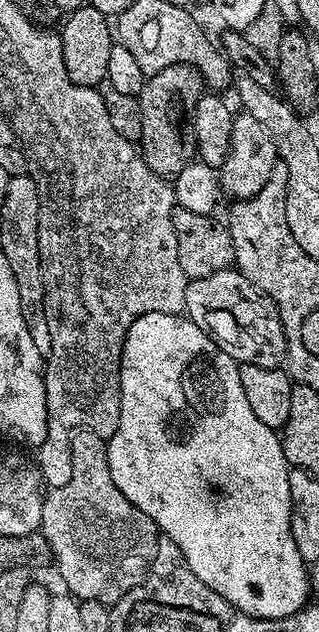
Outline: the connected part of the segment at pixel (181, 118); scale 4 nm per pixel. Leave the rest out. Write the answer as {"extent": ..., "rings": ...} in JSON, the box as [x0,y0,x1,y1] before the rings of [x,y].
{"extent":[137,62,205,180],"rings":[[[183,62],[169,68],[161,68],[150,75],[145,88],[139,93],[141,104],[141,136],[137,146],[145,164],[153,173],[174,180],[179,172],[193,161],[195,143],[185,119],[195,109],[197,100],[205,93],[203,78],[191,66]]]}

